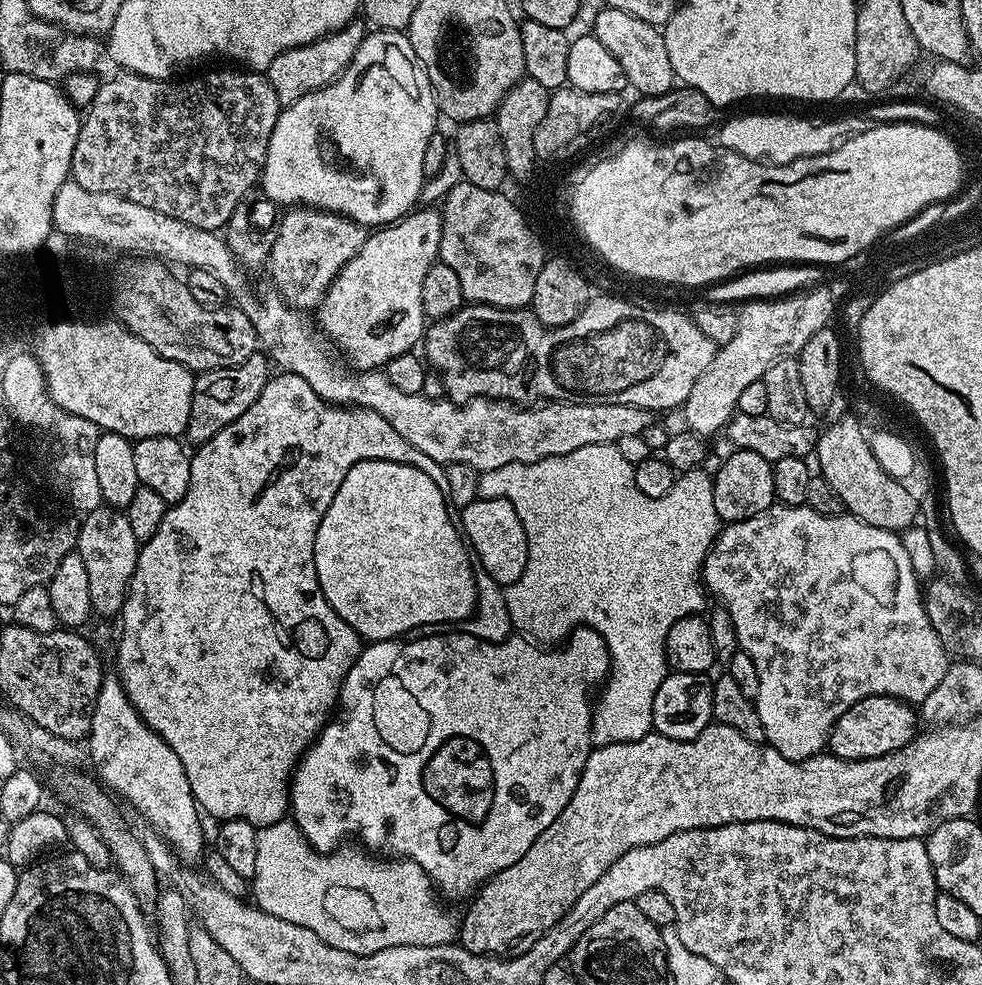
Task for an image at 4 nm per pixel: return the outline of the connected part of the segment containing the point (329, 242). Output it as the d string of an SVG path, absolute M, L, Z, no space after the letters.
M294 206L285 212L287 213L281 220L279 229L274 232L266 268L272 271L272 280L276 283L273 284L275 291L279 292L292 307L312 310L319 305L321 298L340 273L342 266L365 244L368 232L363 225L349 220L347 216L340 213L326 212L307 206Z

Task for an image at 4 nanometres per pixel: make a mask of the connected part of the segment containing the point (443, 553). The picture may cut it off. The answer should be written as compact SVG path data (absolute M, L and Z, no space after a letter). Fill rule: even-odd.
M370 459L355 463L347 471L345 478L342 480L342 485L334 494L334 501L331 502L329 510L326 510L322 522L319 523L314 542L314 562L320 589L326 600L330 602L330 606L334 607L338 616L365 641L373 642L378 639L378 636L394 634L394 632L404 630L408 626L414 626L418 622L440 620L440 618L456 618L456 616L462 616L470 610L472 580L470 580L470 574L468 574L468 564L466 564L462 546L458 544L458 539L463 535L460 533L453 517L452 520L450 518L443 487L438 480L436 482L430 475L432 474L427 469L410 466L406 463L390 462L389 460Z

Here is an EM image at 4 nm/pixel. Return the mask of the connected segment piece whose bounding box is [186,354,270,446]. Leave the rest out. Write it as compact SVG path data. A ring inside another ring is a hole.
M257 354L252 356L245 364L239 364L233 368L215 368L209 372L201 372L196 376L192 405L190 406L190 418L188 419L187 439L193 440L193 445L199 446L206 443L218 430L230 426L230 422L237 420L254 402L258 402L258 394L266 386L270 379L268 372L270 360L267 355Z

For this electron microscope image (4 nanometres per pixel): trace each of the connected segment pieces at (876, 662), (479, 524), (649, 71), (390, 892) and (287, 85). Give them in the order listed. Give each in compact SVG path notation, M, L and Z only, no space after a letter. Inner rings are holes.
M776 502L771 508L762 510L762 514L754 514L754 518L725 523L704 560L702 583L711 595L713 592L720 599L717 601L722 602L722 606L730 614L734 622L734 632L738 634L740 651L750 654L754 667L758 669L758 694L754 701L758 718L762 718L766 743L778 750L782 758L805 760L821 755L838 718L842 718L842 714L846 714L846 710L850 710L854 702L862 702L862 698L893 696L909 702L924 701L930 690L934 690L934 686L942 682L942 674L946 674L948 669L949 653L938 638L934 626L930 626L930 618L924 609L922 584L912 569L910 555L906 554L901 537L890 530L870 526L870 522L862 522L854 515L827 516L807 506Z
M481 497L463 505L460 511L458 522L461 531L484 570L503 588L516 584L528 565L529 542L524 523L518 518L513 504L508 499Z
M607 6L601 8L601 12L596 16L594 35L598 38L598 42L602 42L602 46L606 46L606 50L610 50L610 54L614 54L614 58L618 58L629 85L633 89L636 87L640 96L657 96L669 92L674 86L674 77L670 66L670 54L666 54L663 31L650 22L642 22L642 18L634 18L634 14L626 14L626 10L618 10Z
M291 818L263 825L256 833L256 841L258 842L258 862L254 866L254 874L250 877L250 892L251 895L256 895L254 897L256 907L262 909L266 914L274 914L274 918L286 918L286 922L294 922L298 926L306 926L310 930L314 930L314 934L318 934L318 938L322 938L322 942L326 942L330 946L338 946L338 950L350 950L350 954L361 956L362 954L374 954L374 950L386 950L390 946L442 946L443 944L453 943L454 937L457 935L457 925L454 920L452 924L451 914L444 912L442 905L436 904L437 889L428 876L428 872L418 862L407 858L379 860L376 857L379 855L373 854L360 846L355 846L356 848L340 846L329 853L317 852L309 844L308 839L300 833L299 826Z
M353 22L345 28L339 28L336 32L328 32L314 42L278 54L278 58L270 62L266 75L270 86L274 86L274 94L278 94L281 105L287 106L298 102L298 98L314 90L322 90L327 84L333 84L337 78L343 76L365 35L365 25Z

